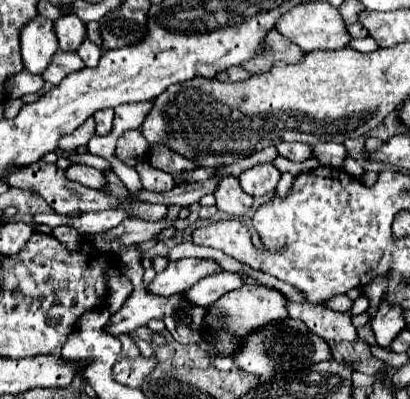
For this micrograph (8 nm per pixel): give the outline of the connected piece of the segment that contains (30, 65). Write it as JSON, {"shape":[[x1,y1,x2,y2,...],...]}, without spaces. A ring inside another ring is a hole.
{"shape":[[37,17,31,23,27,23,21,31,21,55,23,55,23,67,29,73,41,75,53,53,59,49,53,21,47,17]]}

